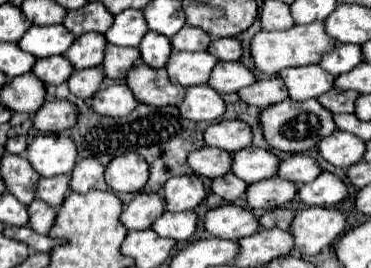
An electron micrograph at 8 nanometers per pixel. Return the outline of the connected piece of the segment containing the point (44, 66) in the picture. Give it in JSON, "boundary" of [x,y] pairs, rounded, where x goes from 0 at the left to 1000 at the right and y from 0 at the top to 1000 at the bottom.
{"boundary":[[[119,213],[92,235],[86,272],[119,310],[119,317],[162,317],[194,280],[199,250],[173,213]]]}

